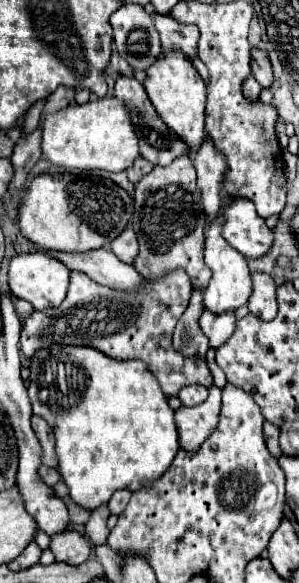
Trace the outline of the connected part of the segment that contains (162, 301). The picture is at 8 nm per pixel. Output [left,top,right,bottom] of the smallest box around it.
[20,270,212,398]

